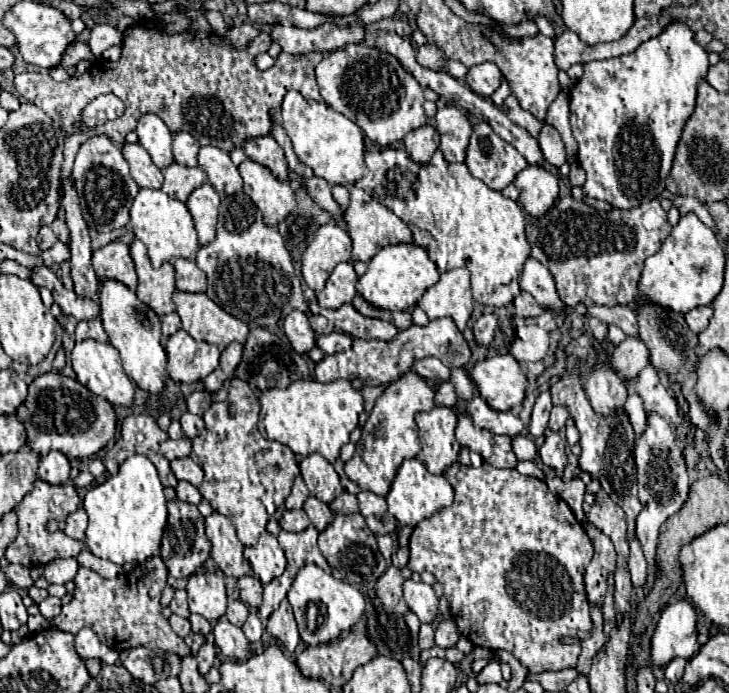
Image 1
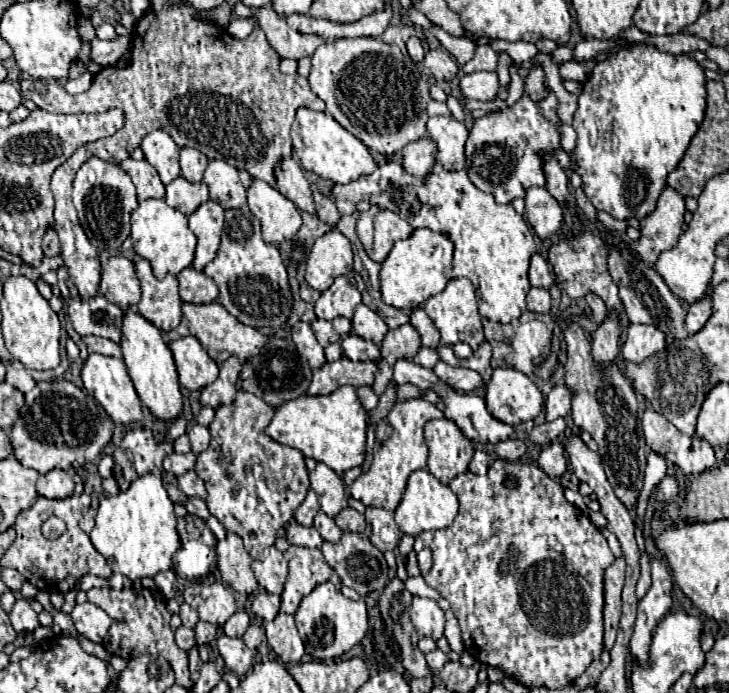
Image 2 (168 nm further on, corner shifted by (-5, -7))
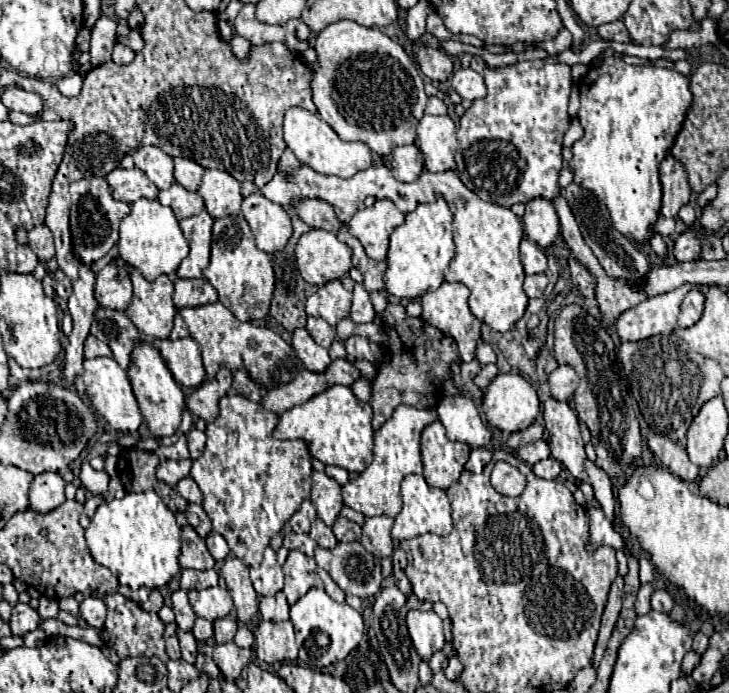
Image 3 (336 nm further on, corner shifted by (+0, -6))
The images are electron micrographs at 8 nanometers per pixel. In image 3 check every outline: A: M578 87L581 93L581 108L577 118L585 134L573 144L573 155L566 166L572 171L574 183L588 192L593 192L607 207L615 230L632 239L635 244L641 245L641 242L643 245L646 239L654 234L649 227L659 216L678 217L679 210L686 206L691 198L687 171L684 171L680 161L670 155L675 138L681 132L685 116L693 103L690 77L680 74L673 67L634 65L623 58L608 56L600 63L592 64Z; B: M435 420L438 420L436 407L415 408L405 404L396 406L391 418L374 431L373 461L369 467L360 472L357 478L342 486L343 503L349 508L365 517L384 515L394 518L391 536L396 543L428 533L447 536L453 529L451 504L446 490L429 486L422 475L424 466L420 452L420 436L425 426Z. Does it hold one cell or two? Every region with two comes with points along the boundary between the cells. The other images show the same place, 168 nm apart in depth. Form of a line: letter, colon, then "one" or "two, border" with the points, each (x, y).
A: two, border (669, 155), (659, 164), (658, 175), (661, 186), (659, 215)
B: two, border (421, 474), (409, 473), (400, 482), (401, 507), (394, 517)

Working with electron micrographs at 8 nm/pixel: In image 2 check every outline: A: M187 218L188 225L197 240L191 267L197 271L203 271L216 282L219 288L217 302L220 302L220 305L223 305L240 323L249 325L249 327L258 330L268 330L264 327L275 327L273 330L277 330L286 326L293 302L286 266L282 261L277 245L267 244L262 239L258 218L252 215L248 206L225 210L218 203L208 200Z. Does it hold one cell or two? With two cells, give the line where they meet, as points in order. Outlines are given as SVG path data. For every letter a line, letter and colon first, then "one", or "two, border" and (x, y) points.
A: two, border (225, 210), (218, 248), (213, 258), (203, 270)

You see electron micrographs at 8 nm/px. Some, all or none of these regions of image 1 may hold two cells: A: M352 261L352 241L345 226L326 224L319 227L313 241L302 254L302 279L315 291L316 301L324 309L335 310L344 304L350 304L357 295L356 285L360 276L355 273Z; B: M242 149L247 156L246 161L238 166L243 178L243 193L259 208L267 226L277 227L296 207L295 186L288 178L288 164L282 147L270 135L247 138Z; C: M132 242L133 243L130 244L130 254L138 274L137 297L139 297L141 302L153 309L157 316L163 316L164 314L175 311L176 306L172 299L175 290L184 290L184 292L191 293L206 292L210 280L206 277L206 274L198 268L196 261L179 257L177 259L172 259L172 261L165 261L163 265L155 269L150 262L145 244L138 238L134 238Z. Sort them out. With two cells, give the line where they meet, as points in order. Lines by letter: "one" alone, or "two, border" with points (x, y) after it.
A: two, border (349, 262), (340, 262), (330, 272), (317, 295)
B: two, border (247, 159), (249, 158), (261, 163), (277, 177), (288, 181)
C: two, border (172, 261), (175, 275), (176, 289)

